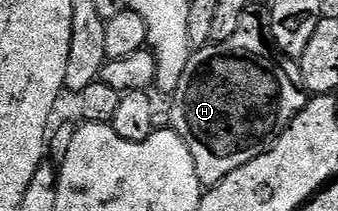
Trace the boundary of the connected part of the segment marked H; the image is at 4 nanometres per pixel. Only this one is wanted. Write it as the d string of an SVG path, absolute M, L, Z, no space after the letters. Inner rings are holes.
M251 19L241 27L231 33L236 35L229 36L220 47L203 47L200 51L198 48L192 54L189 74L179 82L173 96L173 130L185 141L185 145L189 145L197 177L207 189L216 187L229 173L262 155L268 144L286 131L301 114L309 98L298 62L275 46L264 20L262 23L259 19Z

